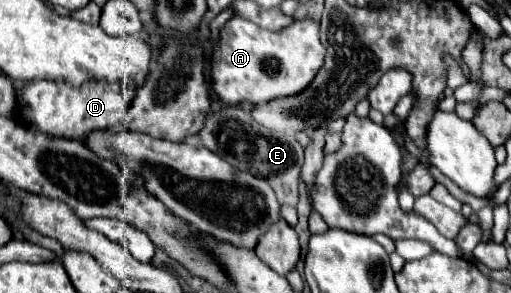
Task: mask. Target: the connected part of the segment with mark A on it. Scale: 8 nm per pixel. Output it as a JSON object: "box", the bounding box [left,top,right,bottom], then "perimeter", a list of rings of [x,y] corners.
{"box":[213,18,327,104],"perimeter":[[[231,18],[221,28],[221,40],[213,54],[213,90],[227,104],[239,104],[243,100],[261,104],[271,102],[271,98],[301,94],[323,66],[325,54],[327,50],[319,40],[317,20],[301,18],[287,26],[287,30],[271,32],[243,18]]]}

